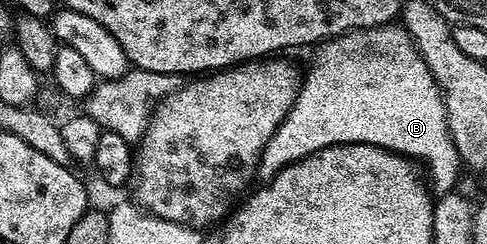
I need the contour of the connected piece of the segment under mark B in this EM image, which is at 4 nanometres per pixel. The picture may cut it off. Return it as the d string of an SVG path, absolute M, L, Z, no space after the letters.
M394 23L385 24L381 28L366 28L362 32L336 36L333 40L320 43L317 51L316 64L308 76L306 73L293 110L265 146L257 169L260 177L273 177L290 164L296 164L298 160L304 160L329 146L372 144L396 152L399 156L406 156L409 160L421 162L429 177L430 187L436 193L452 191L458 185L455 183L459 180L459 172L461 173L461 161L450 134L443 95L435 84L433 74L429 74L429 66L415 49L415 43L411 41L406 28Z

